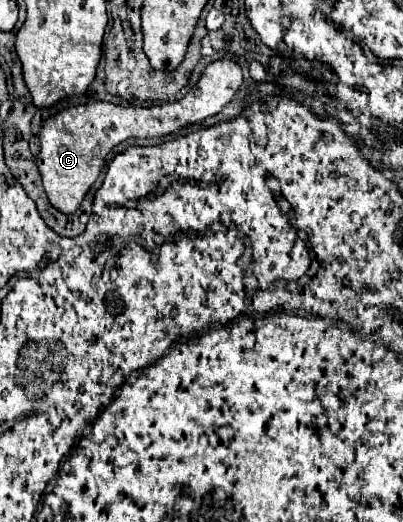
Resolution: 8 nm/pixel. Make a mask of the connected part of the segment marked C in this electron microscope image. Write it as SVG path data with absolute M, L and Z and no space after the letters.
M220 58L210 62L202 70L198 84L192 86L184 98L168 104L124 108L112 102L88 100L80 106L62 108L58 114L42 122L38 134L40 152L36 156L36 164L50 204L64 214L72 214L98 178L104 166L104 158L112 152L114 146L122 144L128 138L160 138L188 124L202 122L204 118L218 114L228 102L232 102L240 84L242 70L238 62L230 58Z

